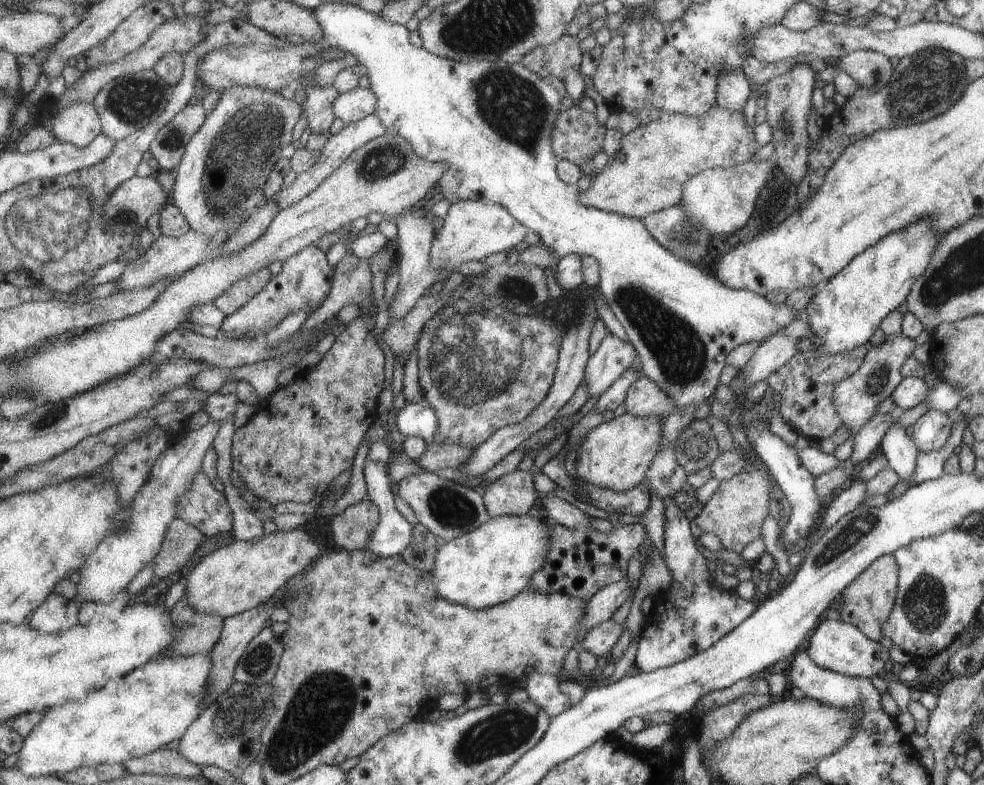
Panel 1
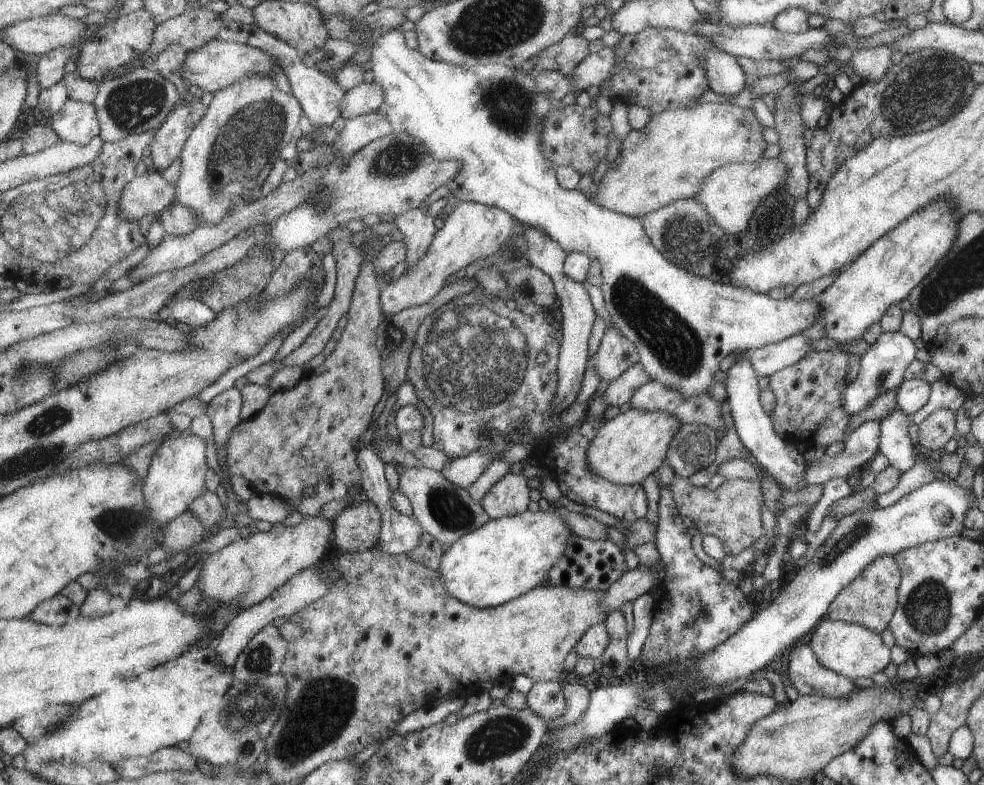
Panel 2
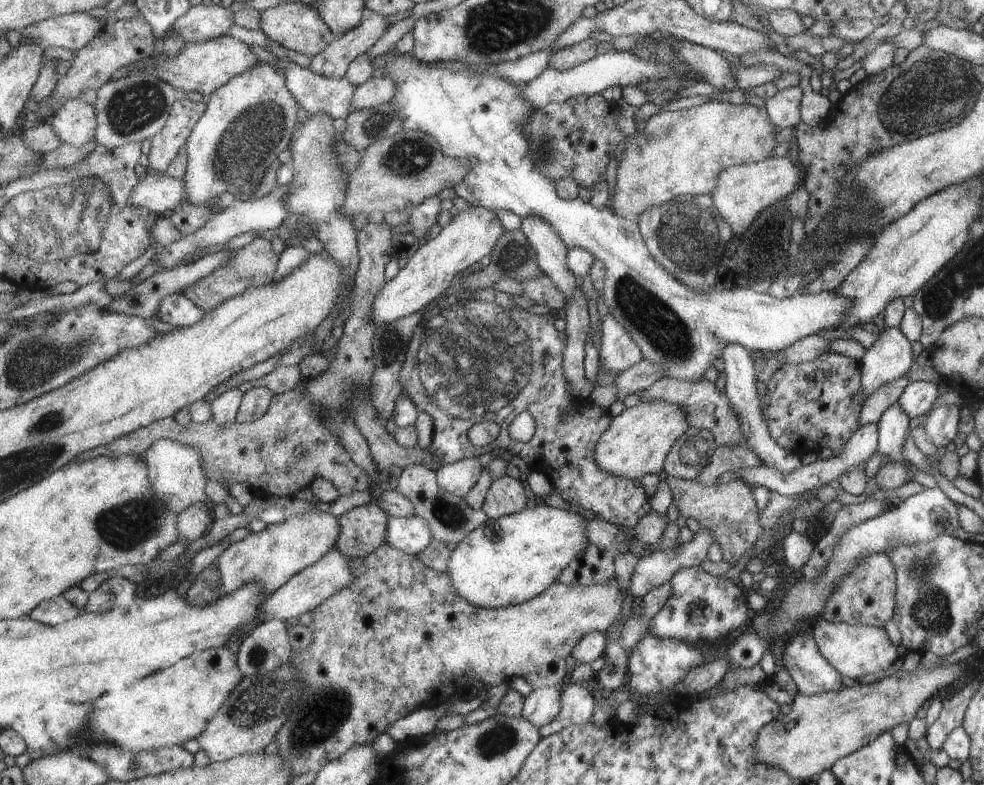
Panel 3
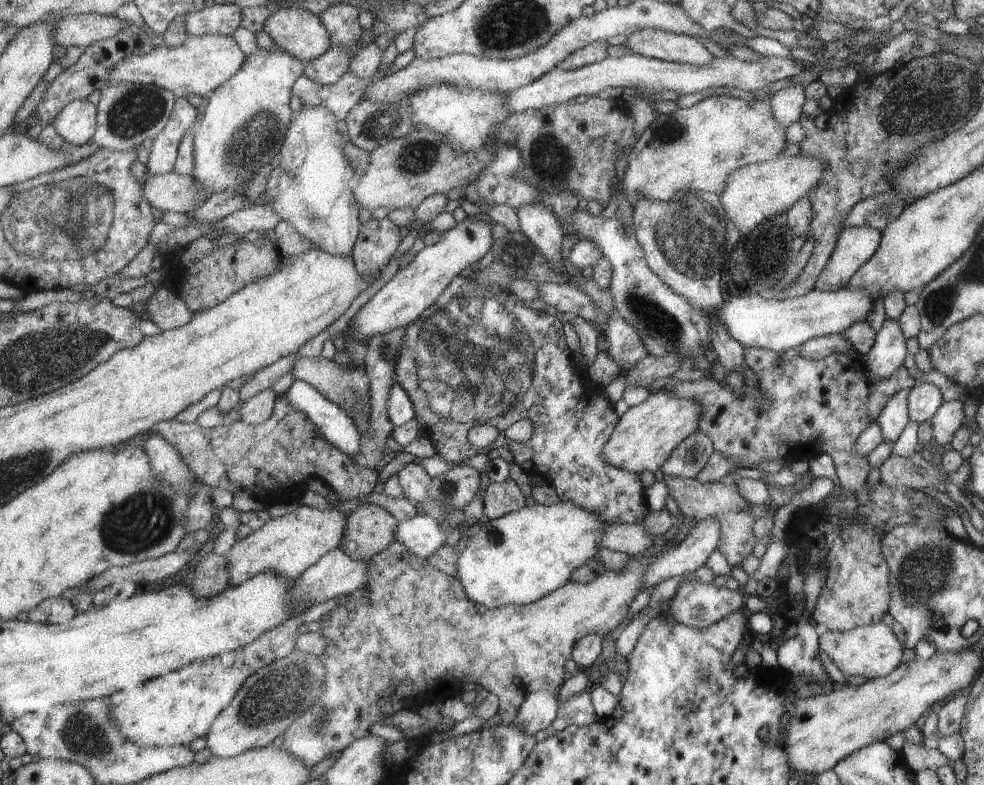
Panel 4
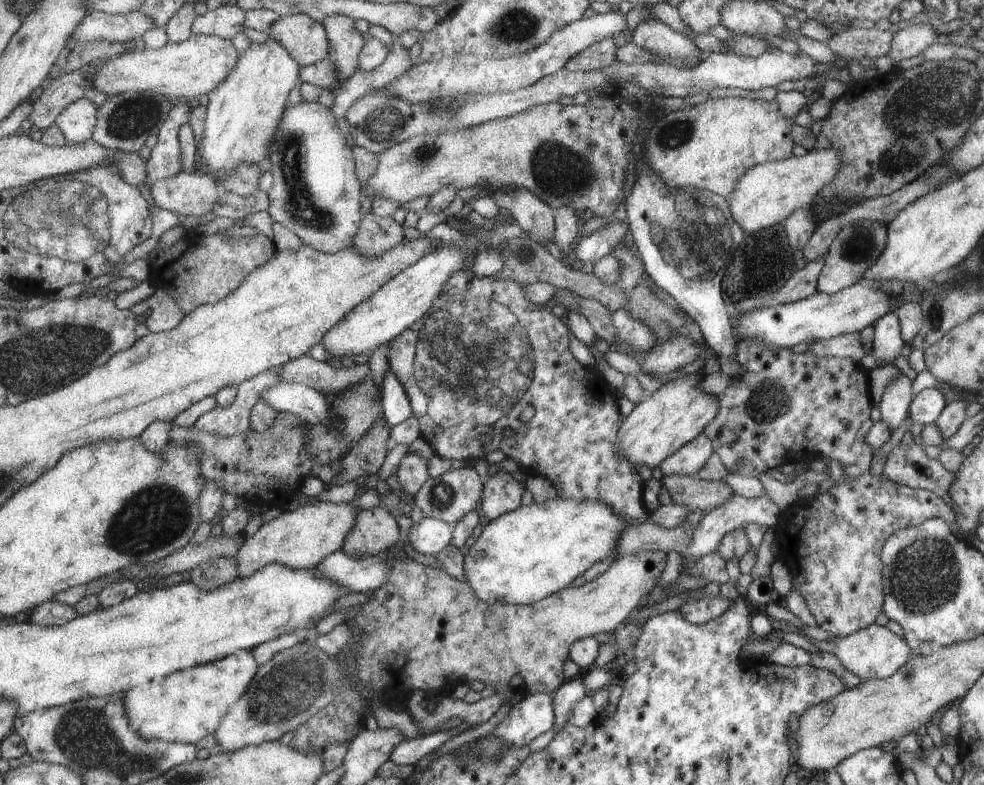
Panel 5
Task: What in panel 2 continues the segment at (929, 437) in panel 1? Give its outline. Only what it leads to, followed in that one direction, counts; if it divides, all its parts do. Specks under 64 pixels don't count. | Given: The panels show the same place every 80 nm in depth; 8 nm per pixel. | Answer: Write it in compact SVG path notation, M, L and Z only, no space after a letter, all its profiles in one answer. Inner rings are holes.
M945 409L933 410L929 416L925 416L917 424L917 428L917 445L927 450L943 449L946 442L956 436L954 411Z

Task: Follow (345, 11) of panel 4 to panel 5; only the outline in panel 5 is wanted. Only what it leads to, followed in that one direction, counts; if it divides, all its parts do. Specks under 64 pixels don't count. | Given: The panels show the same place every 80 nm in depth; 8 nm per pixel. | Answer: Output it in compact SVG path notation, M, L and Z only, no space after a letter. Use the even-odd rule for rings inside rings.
M329 14L321 20L329 42L327 58L333 64L335 81L343 82L357 70L357 56L365 42L354 26L355 20L343 14Z

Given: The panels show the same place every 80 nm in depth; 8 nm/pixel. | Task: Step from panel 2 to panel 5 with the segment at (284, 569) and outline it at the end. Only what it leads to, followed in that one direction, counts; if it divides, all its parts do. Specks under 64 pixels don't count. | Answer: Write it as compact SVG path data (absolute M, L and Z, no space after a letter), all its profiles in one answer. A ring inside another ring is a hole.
M317 501L306 503L292 511L282 512L269 522L263 523L258 530L243 539L237 554L239 577L251 576L269 563L279 563L292 569L313 569L332 552L342 548L359 509L351 503L331 503Z

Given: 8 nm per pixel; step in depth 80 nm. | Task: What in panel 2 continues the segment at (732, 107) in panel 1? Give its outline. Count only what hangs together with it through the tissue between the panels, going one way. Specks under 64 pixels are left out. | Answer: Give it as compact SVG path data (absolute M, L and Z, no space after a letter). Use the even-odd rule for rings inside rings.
M717 50L705 52L699 64L705 70L707 84L713 92L733 97L743 90L746 84L744 72L730 54Z

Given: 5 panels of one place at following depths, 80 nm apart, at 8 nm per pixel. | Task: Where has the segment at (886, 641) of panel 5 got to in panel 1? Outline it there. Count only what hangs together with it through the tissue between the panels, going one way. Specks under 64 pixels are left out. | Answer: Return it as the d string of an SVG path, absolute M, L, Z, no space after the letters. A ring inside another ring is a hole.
M825 618L815 632L811 635L809 646L806 649L810 660L823 668L849 677L871 678L883 668L887 662L887 652L881 644L870 640L865 633L853 624L839 621L838 619Z

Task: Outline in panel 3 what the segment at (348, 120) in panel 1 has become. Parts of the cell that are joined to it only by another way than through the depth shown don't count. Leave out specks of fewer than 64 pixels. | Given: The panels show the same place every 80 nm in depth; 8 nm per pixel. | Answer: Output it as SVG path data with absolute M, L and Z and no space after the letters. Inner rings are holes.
M370 77L353 90L349 98L349 113L387 103L393 96L393 90L395 90L395 84L389 78Z

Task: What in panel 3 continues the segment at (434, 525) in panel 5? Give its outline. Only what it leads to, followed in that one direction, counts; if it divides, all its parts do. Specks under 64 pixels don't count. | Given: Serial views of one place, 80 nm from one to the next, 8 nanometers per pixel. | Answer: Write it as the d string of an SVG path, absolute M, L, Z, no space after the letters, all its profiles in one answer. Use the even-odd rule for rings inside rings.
M415 515L406 518L388 516L385 543L389 548L417 556L431 542L431 532L423 518Z

